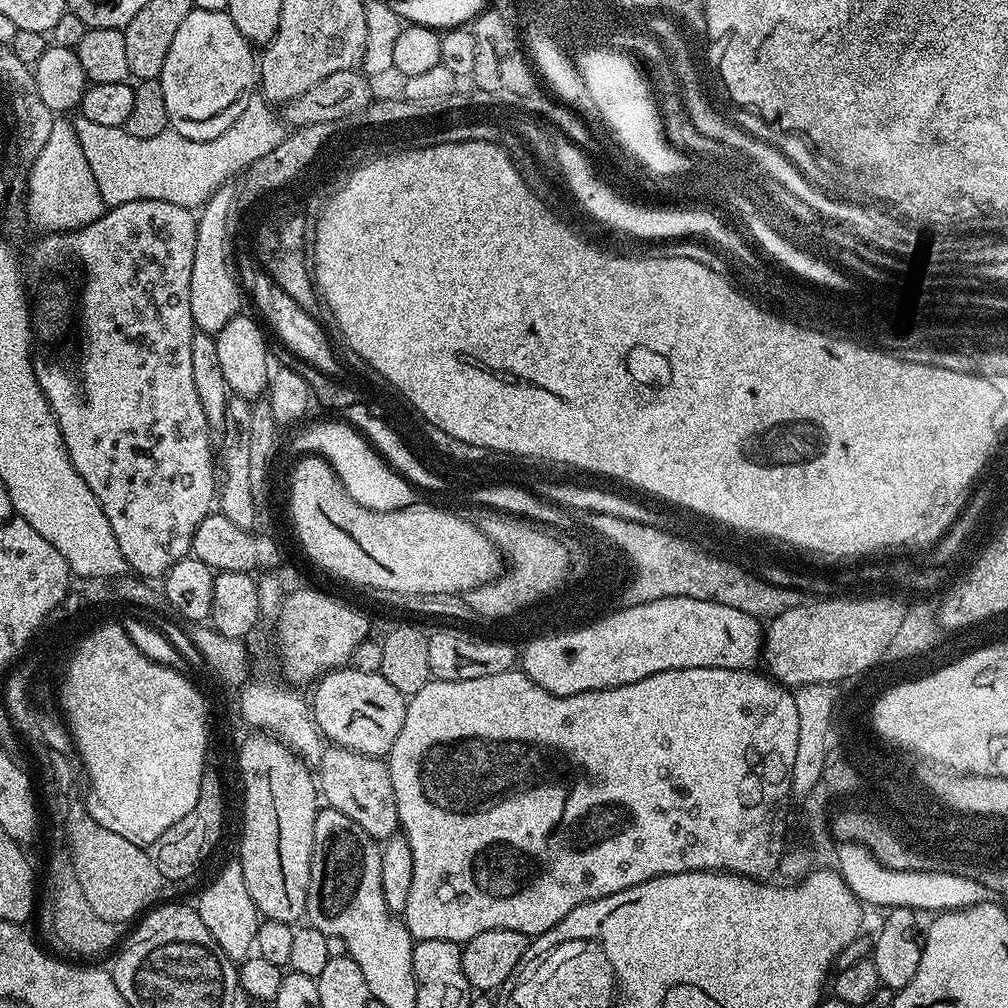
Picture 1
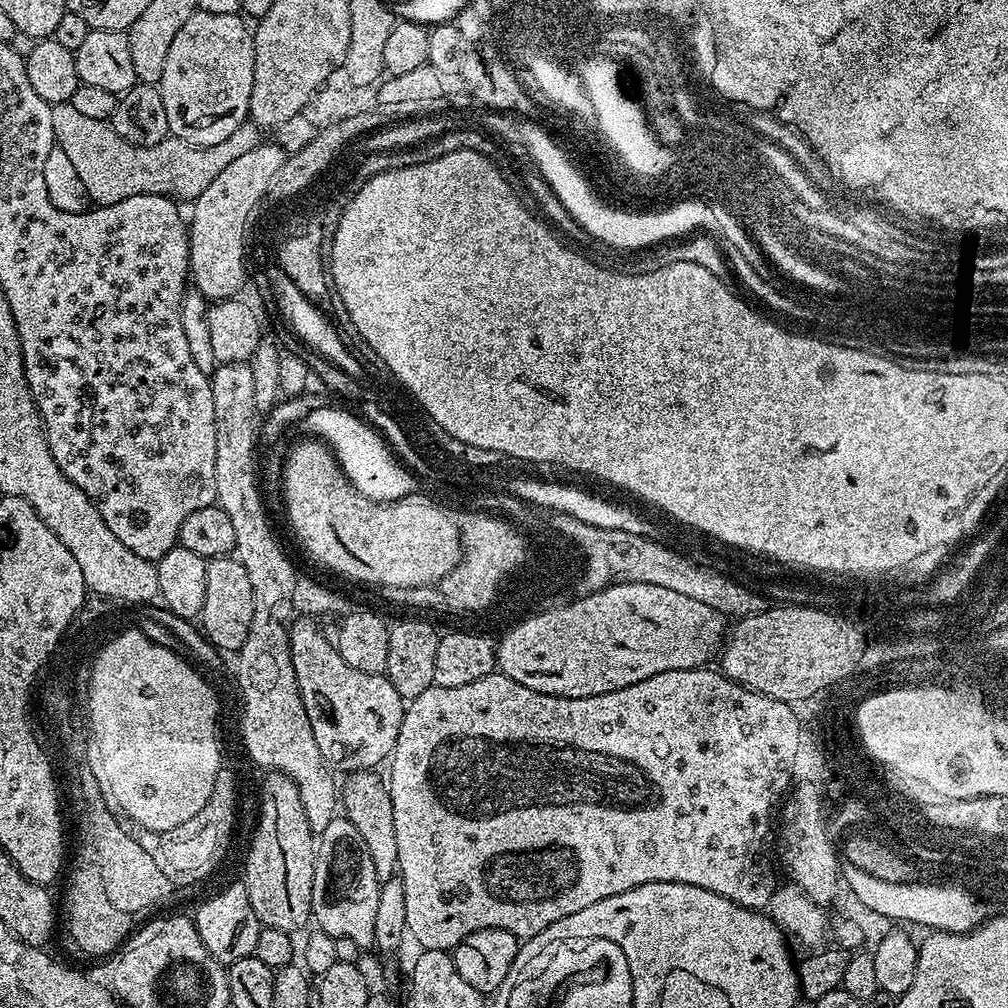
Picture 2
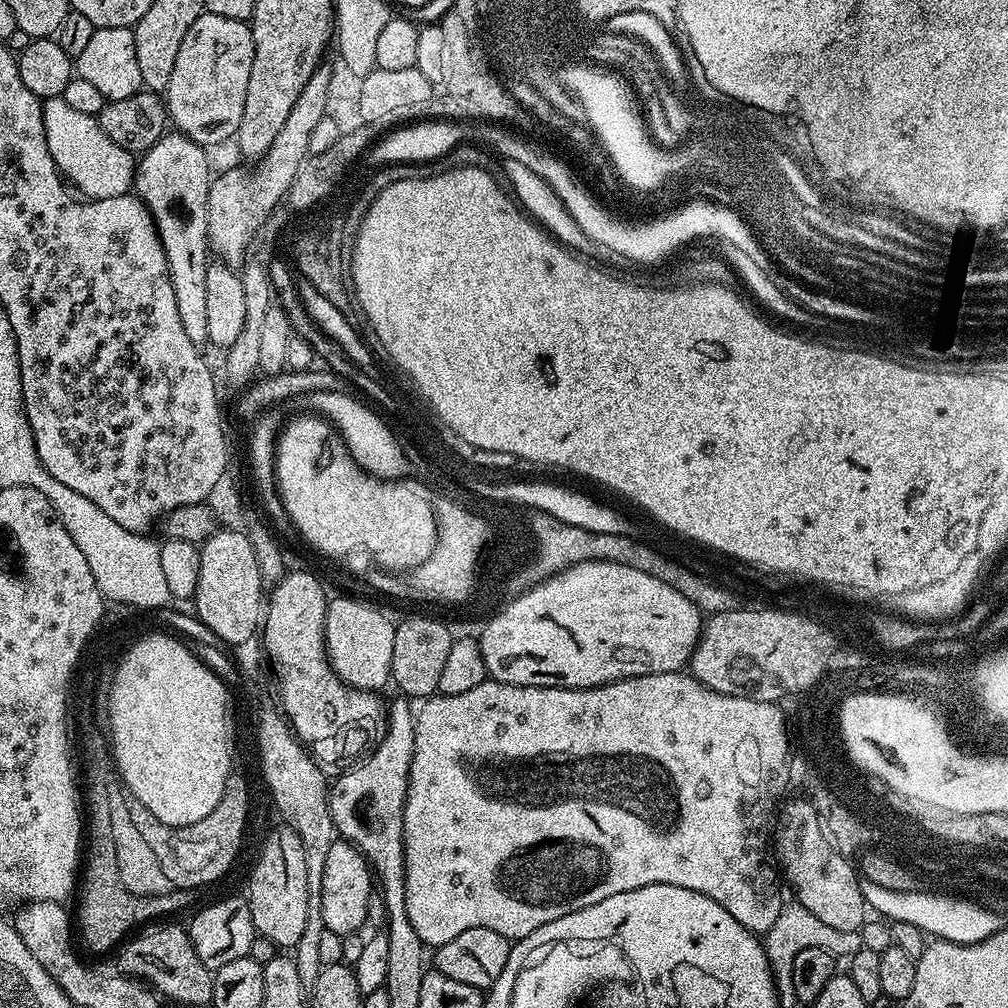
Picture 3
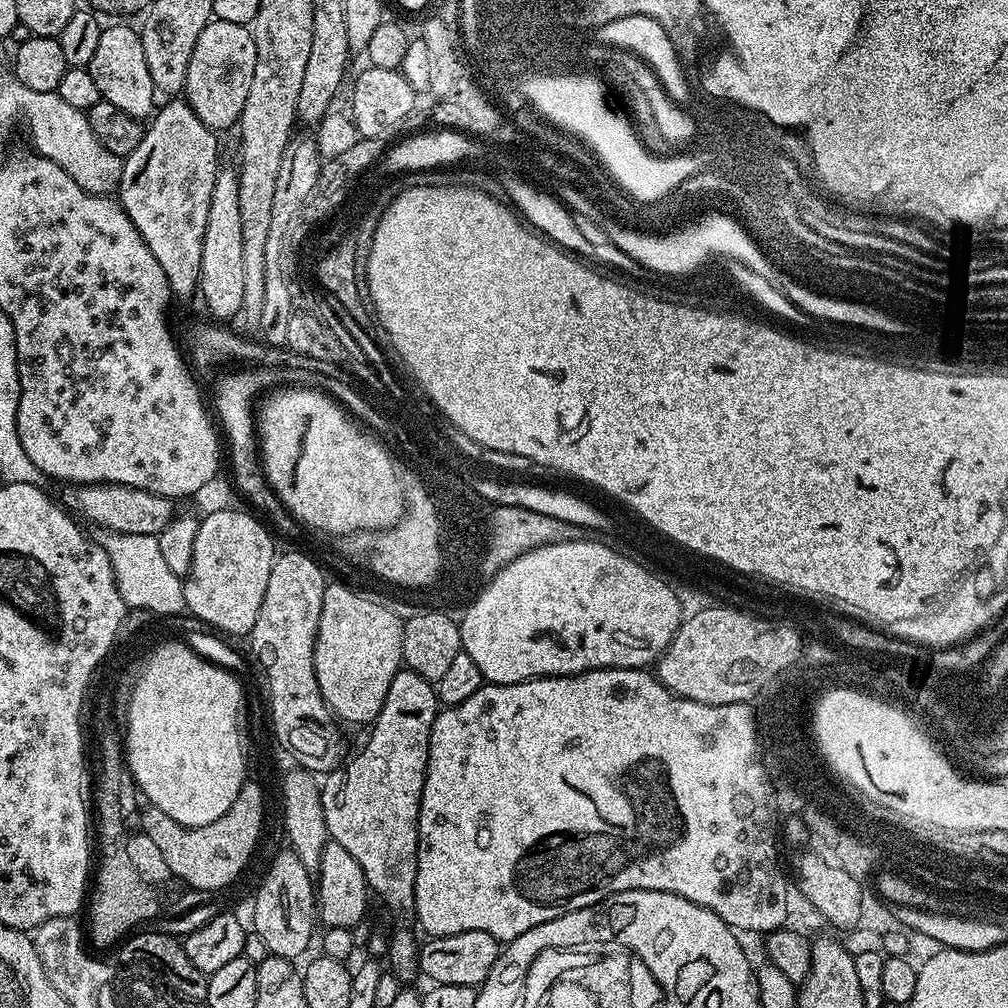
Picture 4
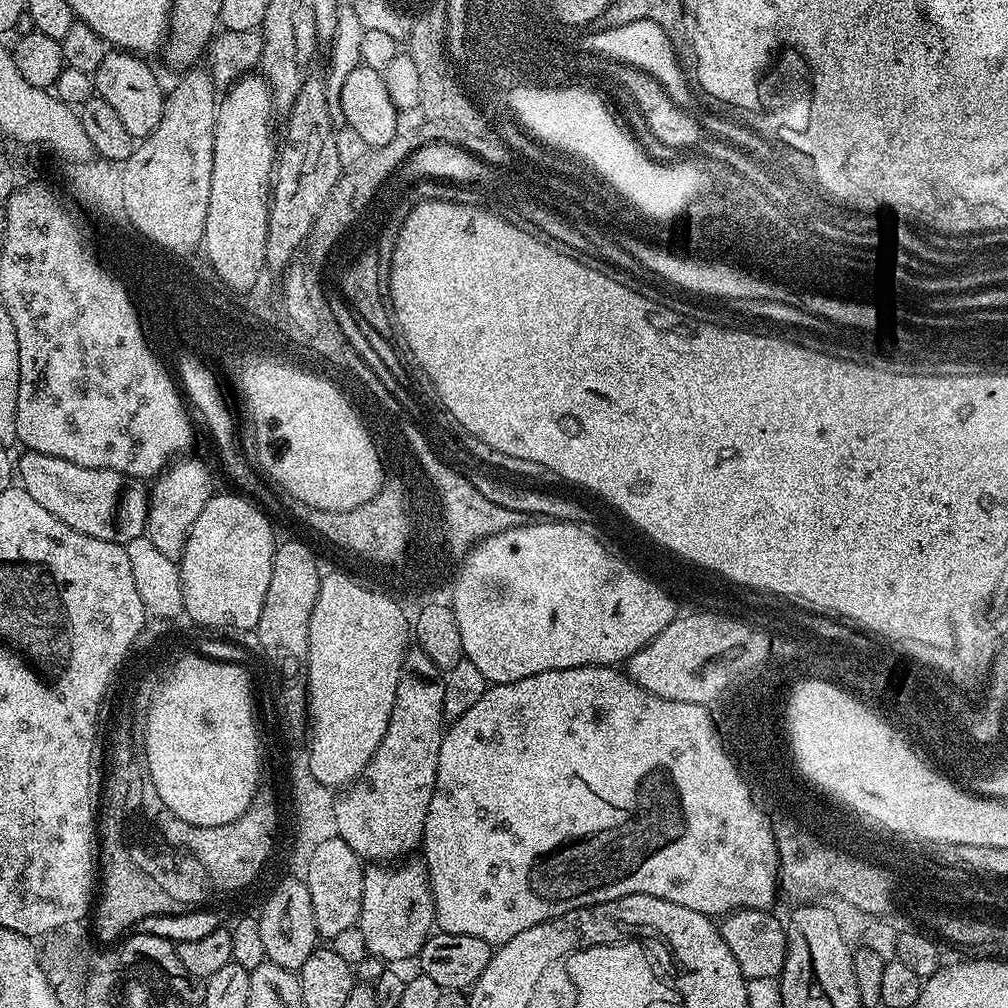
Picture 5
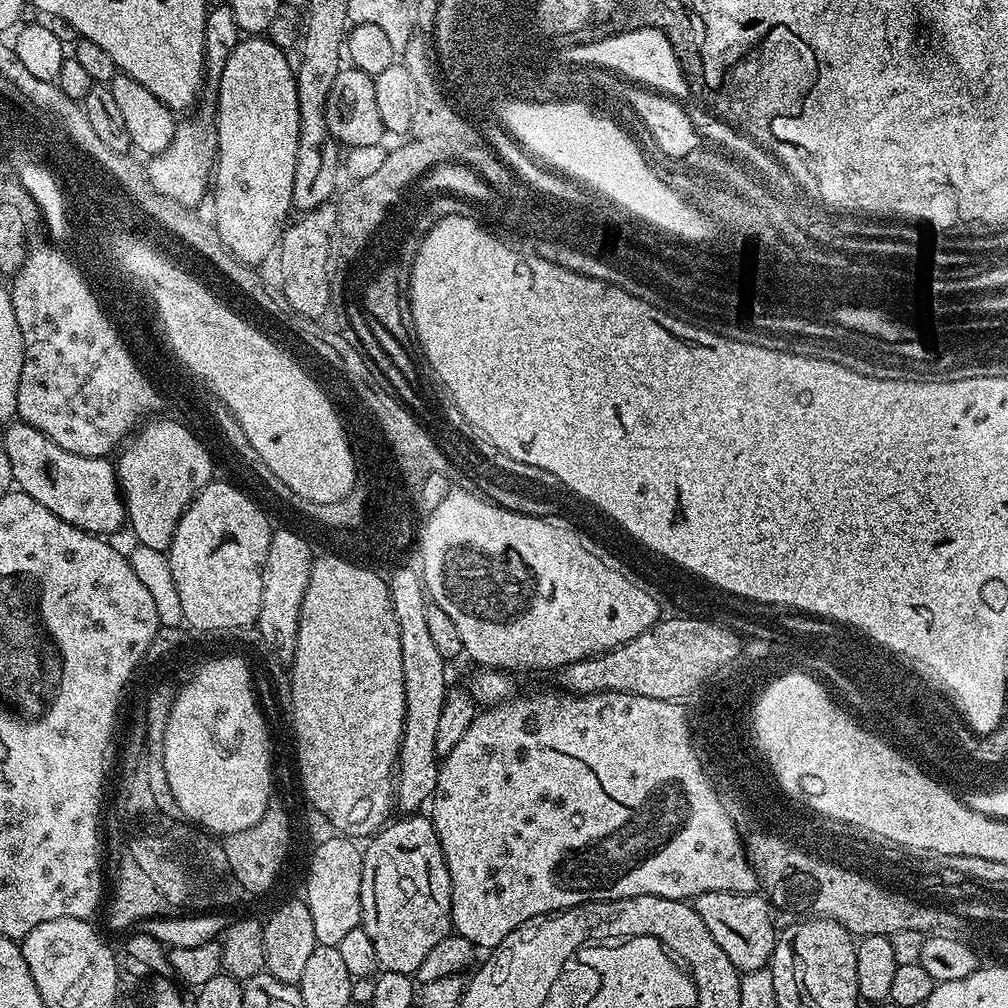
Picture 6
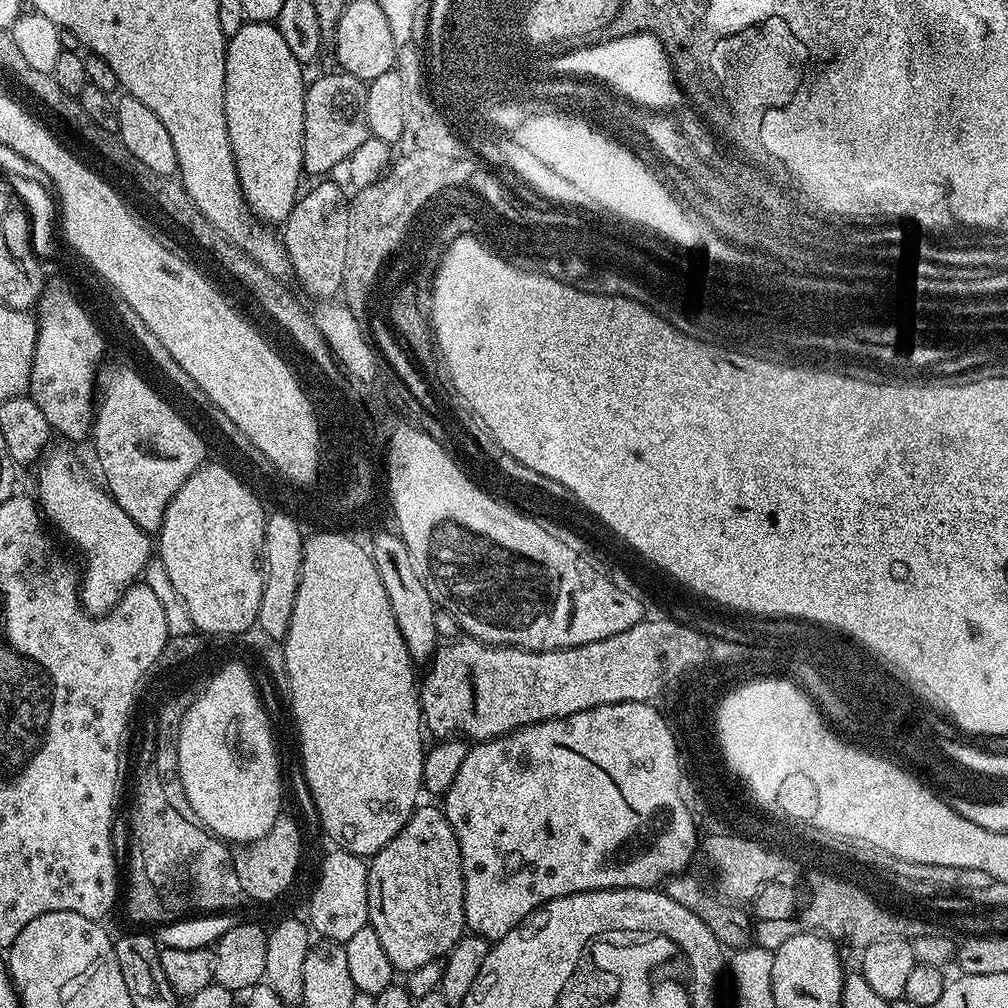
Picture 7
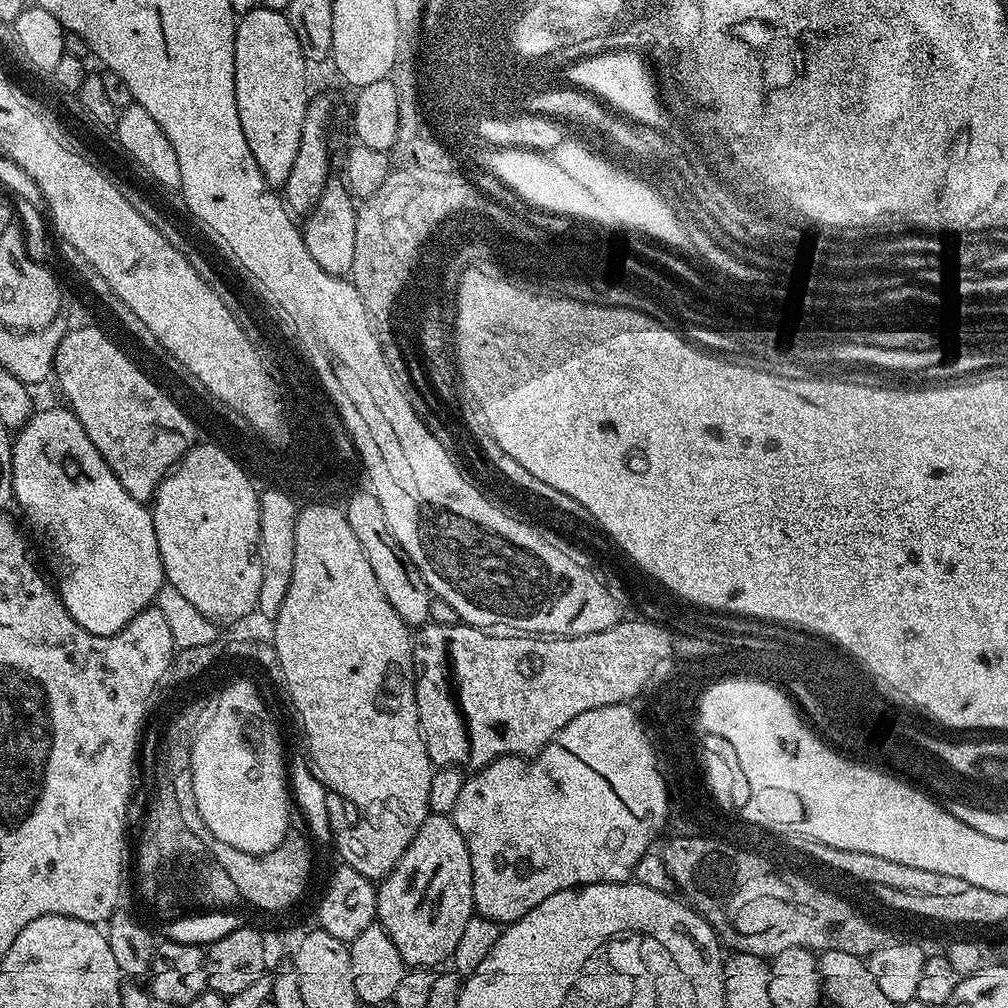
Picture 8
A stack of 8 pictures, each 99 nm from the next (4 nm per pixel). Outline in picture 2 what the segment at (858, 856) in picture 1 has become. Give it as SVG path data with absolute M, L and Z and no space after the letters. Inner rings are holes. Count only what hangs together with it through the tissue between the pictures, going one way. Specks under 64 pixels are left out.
M845 863L841 877L853 896L868 910L892 919L892 922L906 920L914 924L924 924L930 930L944 932L969 932L985 922L989 917L988 906L981 895L967 887L944 882L916 881L911 883L886 882L868 872ZM976 896L976 897L975 897ZM979 896L979 897L978 897ZM984 900L984 901L983 901Z

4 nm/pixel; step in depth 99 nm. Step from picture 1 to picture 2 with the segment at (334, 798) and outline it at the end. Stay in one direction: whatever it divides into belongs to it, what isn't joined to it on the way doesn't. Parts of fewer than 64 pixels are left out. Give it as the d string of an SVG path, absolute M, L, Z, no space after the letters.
M375 771L351 773L342 784L340 790L340 804L345 816L362 840L366 844L366 850L370 853L371 862L374 864L375 876L380 883L393 879L398 872L398 840L395 837L393 824L393 803L390 802L387 783L383 777L376 775Z

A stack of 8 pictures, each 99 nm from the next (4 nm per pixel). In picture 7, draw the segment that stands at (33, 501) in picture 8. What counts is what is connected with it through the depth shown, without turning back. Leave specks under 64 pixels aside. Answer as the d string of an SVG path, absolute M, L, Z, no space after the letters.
M54 448L38 464L35 492L38 507L45 521L76 544L84 555L84 572L82 568L79 577L80 602L89 616L102 616L120 601L131 584L143 577L144 568L153 559L154 544L148 541L149 533L136 525L111 494L88 477L87 470L70 449Z

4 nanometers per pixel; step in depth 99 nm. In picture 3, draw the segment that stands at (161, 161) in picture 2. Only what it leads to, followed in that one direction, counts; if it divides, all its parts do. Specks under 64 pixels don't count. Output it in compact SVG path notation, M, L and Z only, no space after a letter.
M63 98L43 101L44 133L48 139L50 158L56 169L73 189L77 188L89 200L105 200L129 195L136 179L137 157L122 150L102 130L99 119L90 114L81 114L66 103Z

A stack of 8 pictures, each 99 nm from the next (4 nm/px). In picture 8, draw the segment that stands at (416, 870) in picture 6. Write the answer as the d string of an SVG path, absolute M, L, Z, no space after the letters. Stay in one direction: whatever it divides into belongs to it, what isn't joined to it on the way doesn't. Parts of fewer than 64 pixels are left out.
M429 813L426 822L419 827L410 846L387 876L377 885L377 921L383 926L407 967L437 967L449 961L466 930L466 923L474 915L473 906L473 866L470 865L469 847L465 836L460 834L449 815Z

